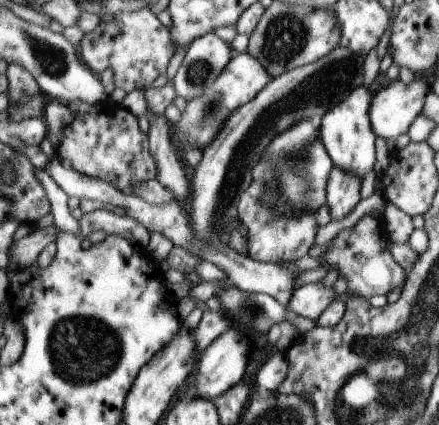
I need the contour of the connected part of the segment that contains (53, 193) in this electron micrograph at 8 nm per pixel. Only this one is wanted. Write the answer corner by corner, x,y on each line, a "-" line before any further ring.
34,168
32,173
34,174
34,179
42,186
44,193
47,195
53,225
60,232
73,233
75,236
80,237
77,220
72,218
66,206
68,196
50,179
44,169

